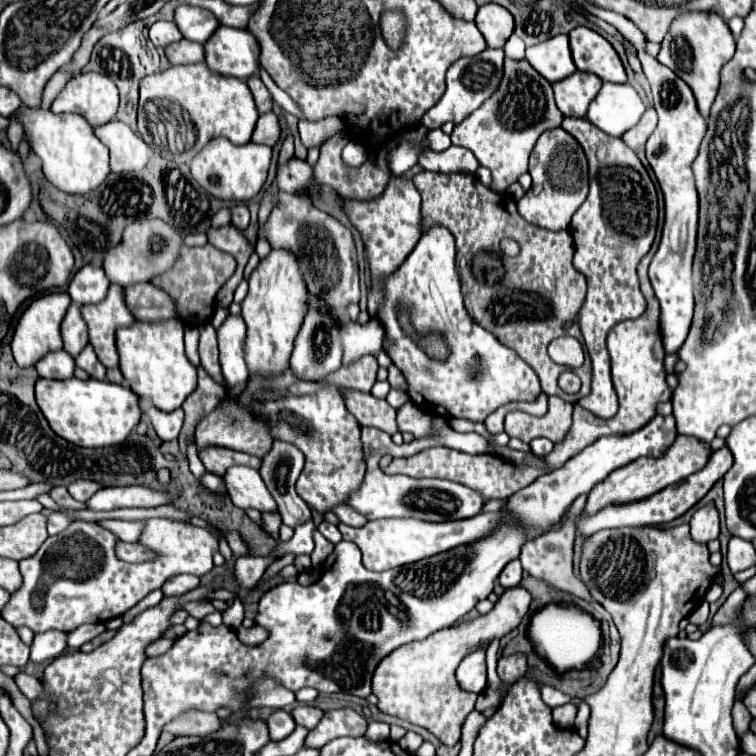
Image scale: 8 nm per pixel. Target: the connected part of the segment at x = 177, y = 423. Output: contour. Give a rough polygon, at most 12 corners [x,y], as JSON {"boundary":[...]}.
{"boundary":[[149,407],[155,433],[163,441],[179,437],[183,409],[171,413]]}

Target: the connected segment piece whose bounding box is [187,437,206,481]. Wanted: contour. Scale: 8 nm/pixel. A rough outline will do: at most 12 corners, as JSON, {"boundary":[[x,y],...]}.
{"boundary":[[194,437],[187,458],[192,474],[200,481],[206,469],[199,459]]}

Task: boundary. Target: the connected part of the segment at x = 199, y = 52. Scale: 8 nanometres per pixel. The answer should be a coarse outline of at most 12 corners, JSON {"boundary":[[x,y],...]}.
{"boundary":[[181,39],[165,47],[171,65],[201,63],[203,45]]}

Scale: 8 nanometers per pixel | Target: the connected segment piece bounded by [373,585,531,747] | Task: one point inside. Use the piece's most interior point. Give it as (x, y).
(416, 683)

